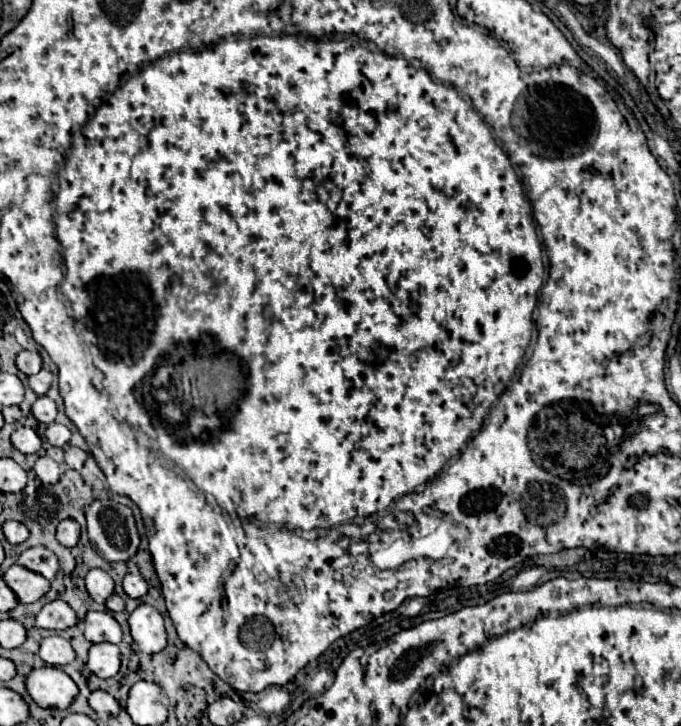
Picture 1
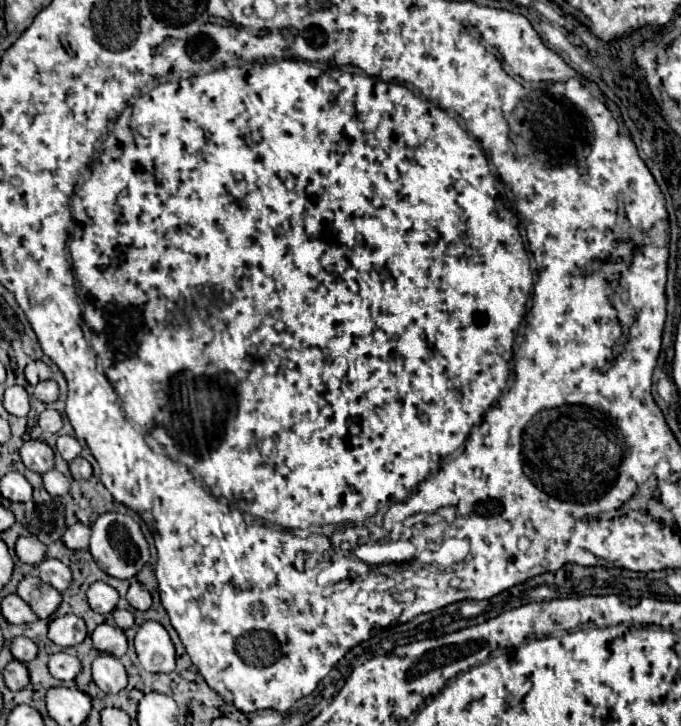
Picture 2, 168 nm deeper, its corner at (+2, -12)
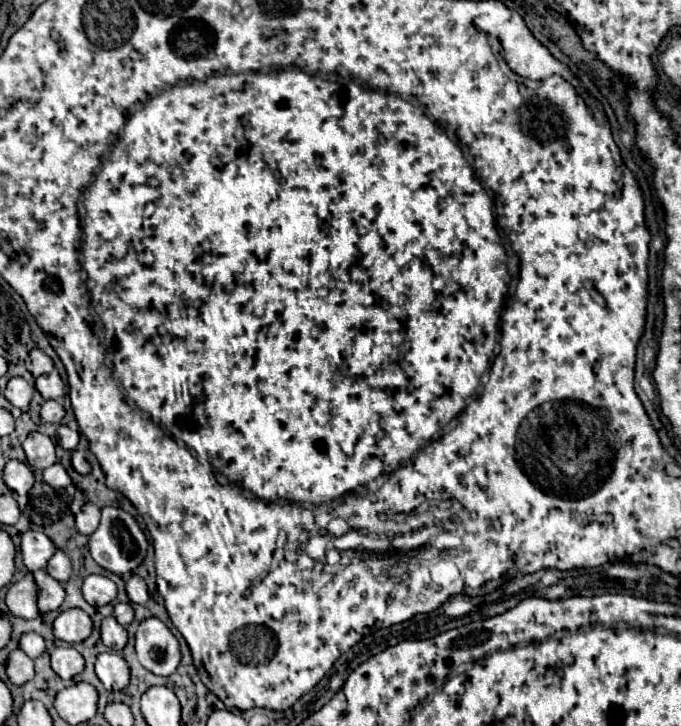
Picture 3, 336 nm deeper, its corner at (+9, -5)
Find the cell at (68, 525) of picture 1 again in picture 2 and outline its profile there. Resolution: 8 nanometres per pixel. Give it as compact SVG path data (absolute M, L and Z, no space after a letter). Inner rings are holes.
M76 522L74 526L70 526L64 534L64 544L72 550L80 550L80 548L88 548L90 542L90 524L82 524Z

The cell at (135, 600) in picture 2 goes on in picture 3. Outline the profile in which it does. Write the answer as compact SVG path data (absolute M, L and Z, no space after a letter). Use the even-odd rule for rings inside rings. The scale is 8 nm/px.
M131 575L131 579L125 585L129 601L131 603L147 603L149 601L149 593L147 593L147 583L139 577L139 575Z

